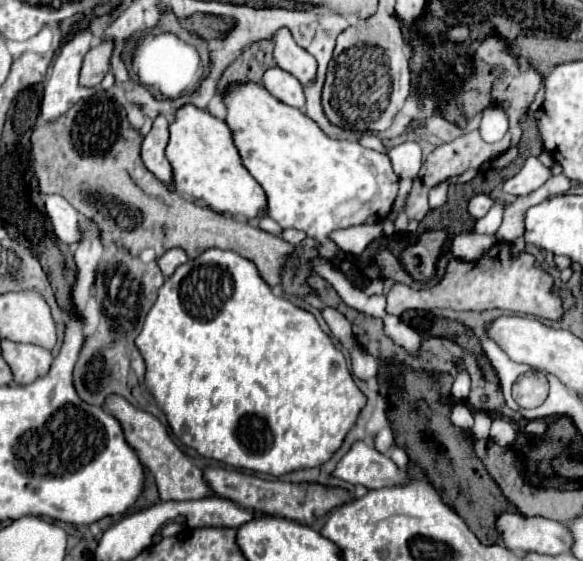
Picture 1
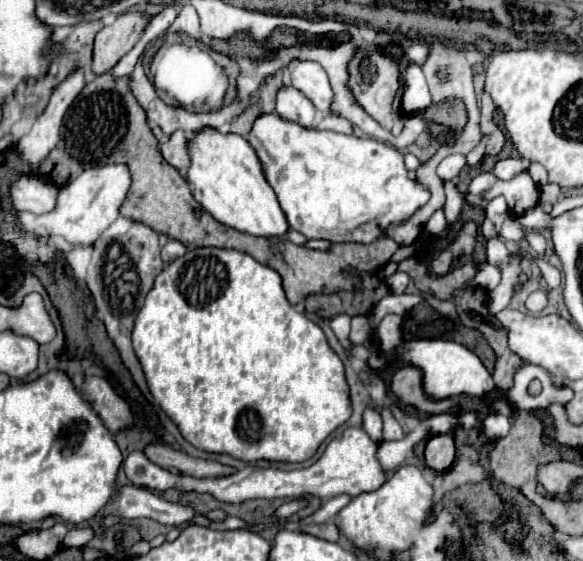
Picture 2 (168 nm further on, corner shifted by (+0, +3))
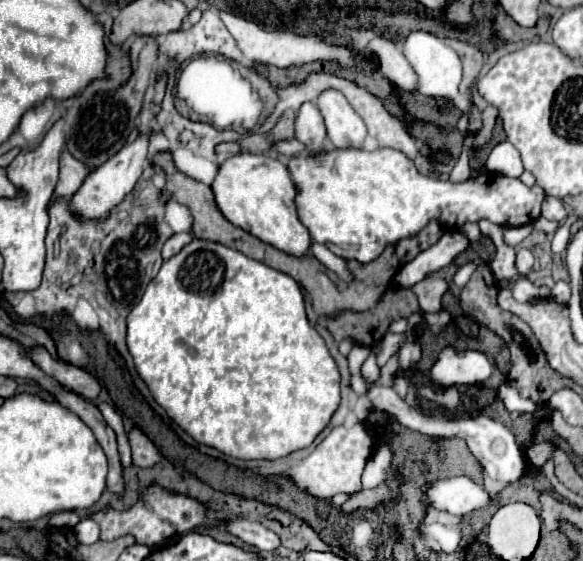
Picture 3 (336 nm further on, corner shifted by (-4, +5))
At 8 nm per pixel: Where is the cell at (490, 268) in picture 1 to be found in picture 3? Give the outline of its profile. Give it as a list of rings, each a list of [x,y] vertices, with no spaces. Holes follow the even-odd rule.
[[[392,357],[380,371],[380,377],[372,383],[372,385],[384,385],[384,387],[390,387],[392,381],[394,381],[394,375],[396,375],[396,369],[398,369],[398,359]]]

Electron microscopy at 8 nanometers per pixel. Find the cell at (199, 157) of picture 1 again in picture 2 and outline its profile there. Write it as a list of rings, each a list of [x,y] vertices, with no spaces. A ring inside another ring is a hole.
[[[202,127],[186,141],[190,167],[186,181],[194,199],[220,223],[250,235],[284,235],[286,217],[268,185],[262,165],[250,143],[238,133],[222,133],[214,127]]]

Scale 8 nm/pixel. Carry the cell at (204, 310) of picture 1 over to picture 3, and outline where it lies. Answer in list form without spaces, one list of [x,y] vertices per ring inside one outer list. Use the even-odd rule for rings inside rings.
[[[194,239],[180,253],[166,259],[162,263],[158,275],[146,287],[140,303],[128,313],[126,327],[128,327],[126,329],[126,345],[128,345],[128,351],[134,359],[134,367],[140,375],[140,379],[148,385],[156,403],[160,407],[164,407],[168,417],[172,421],[176,421],[198,443],[214,447],[214,449],[218,449],[226,455],[232,455],[236,459],[280,459],[280,457],[286,457],[298,449],[308,447],[316,439],[316,435],[328,425],[332,413],[336,411],[336,407],[340,403],[338,367],[336,367],[332,355],[328,353],[324,339],[308,323],[306,309],[304,309],[304,295],[302,295],[300,285],[292,277],[288,277],[288,275],[284,275],[284,273],[280,273],[260,261],[254,261],[254,259],[246,257],[244,253],[230,249],[222,243]]]

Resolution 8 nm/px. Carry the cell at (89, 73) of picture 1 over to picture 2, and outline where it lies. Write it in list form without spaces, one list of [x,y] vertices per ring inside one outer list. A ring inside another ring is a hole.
[[[140,13],[118,15],[116,21],[104,27],[94,41],[92,53],[92,73],[104,75],[124,57],[140,39],[146,25],[146,17]]]

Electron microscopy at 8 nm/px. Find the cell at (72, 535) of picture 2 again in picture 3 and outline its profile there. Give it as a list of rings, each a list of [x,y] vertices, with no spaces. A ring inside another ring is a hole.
[[[86,519],[86,521],[80,521],[76,525],[76,535],[78,535],[78,541],[80,543],[94,543],[100,539],[100,527],[96,521],[92,519]]]

